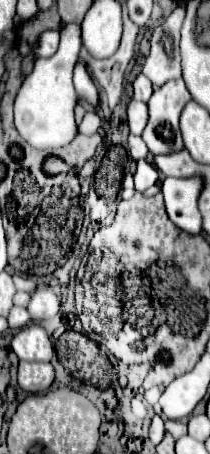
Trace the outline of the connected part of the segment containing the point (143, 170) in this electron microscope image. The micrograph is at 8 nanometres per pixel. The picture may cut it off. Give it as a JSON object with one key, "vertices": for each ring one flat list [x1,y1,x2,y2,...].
{"vertices":[[139,160,137,162,137,172,135,172,135,190,139,192,145,192,147,188,155,186,159,180,159,172,153,164,145,162,145,160]]}

